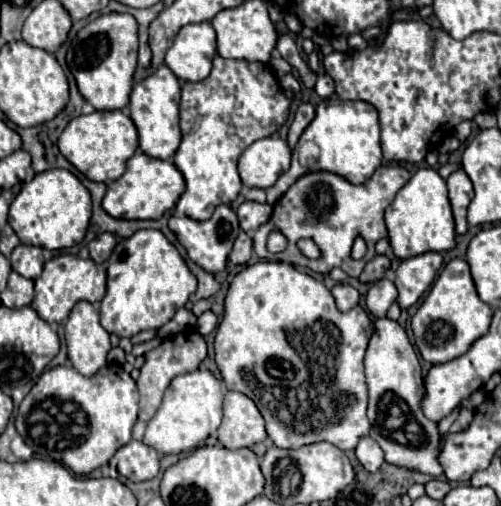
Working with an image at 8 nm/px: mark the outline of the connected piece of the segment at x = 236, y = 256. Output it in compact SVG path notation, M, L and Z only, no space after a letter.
M240 233L236 237L236 243L234 243L234 249L230 253L230 261L234 265L244 265L248 263L248 259L252 257L252 237L248 233Z

